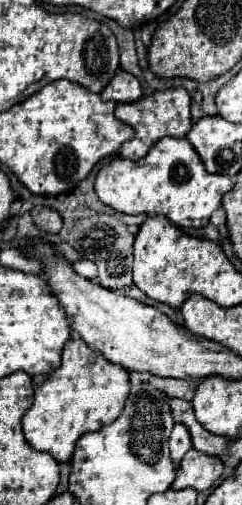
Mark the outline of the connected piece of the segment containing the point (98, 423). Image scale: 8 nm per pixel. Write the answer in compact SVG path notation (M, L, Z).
M81 338L67 340L61 366L51 374L35 378L35 394L29 412L23 416L25 440L39 452L53 454L55 460L69 460L81 434L111 424L123 410L129 394L129 372L91 350Z

